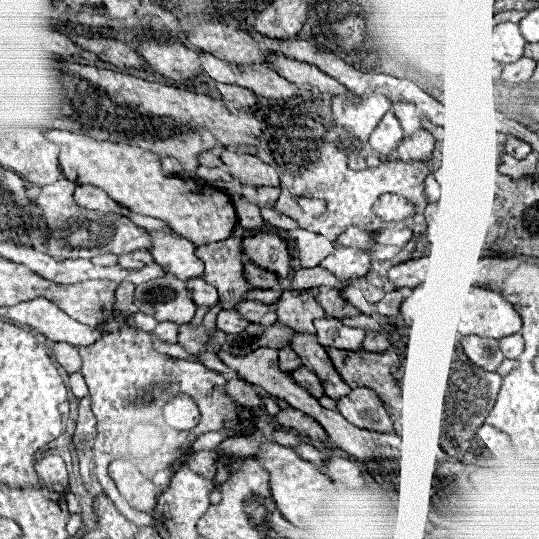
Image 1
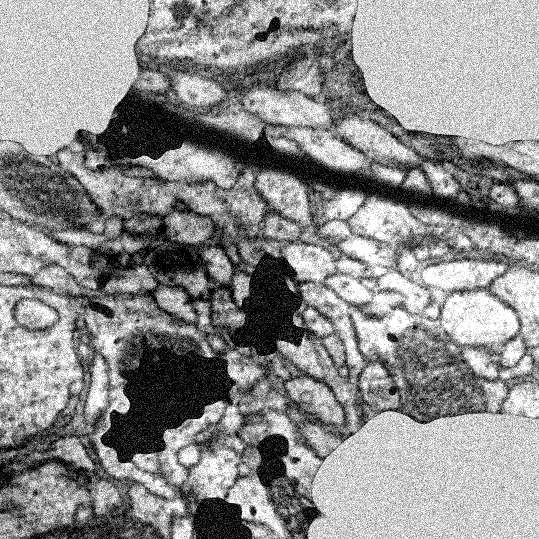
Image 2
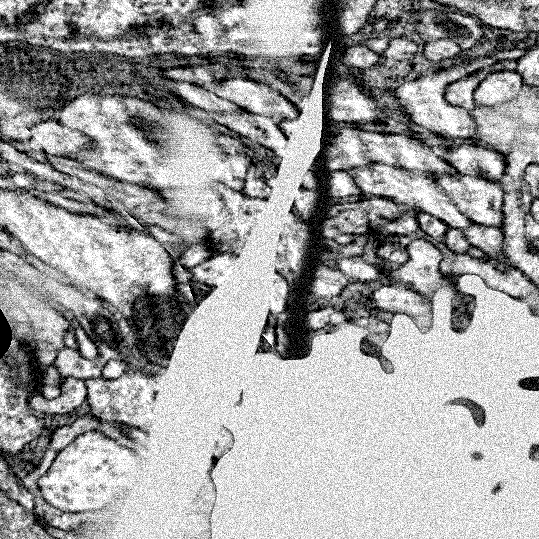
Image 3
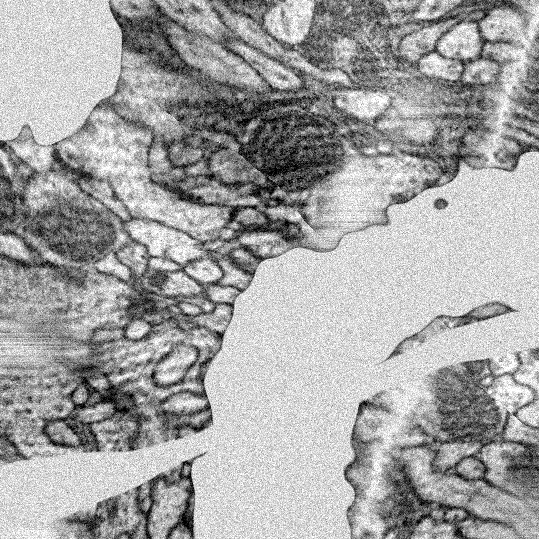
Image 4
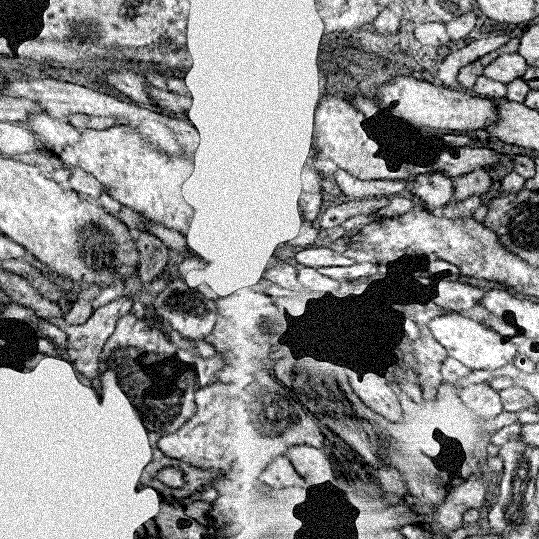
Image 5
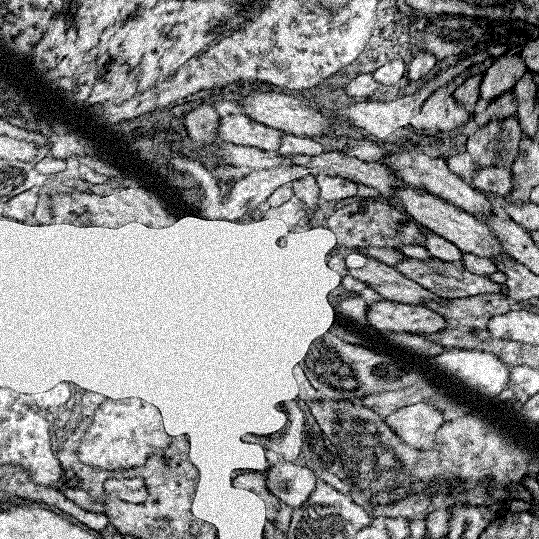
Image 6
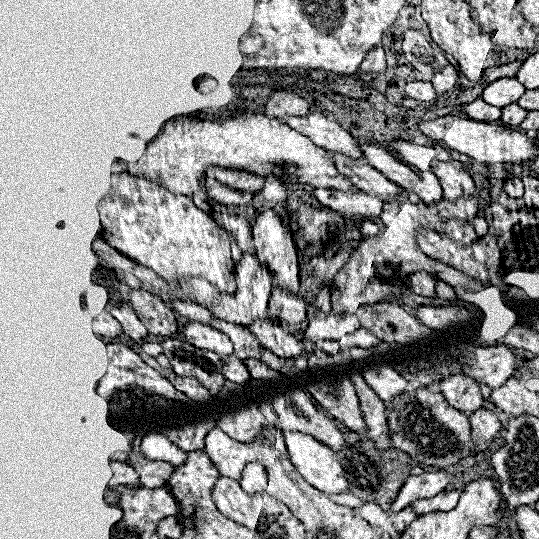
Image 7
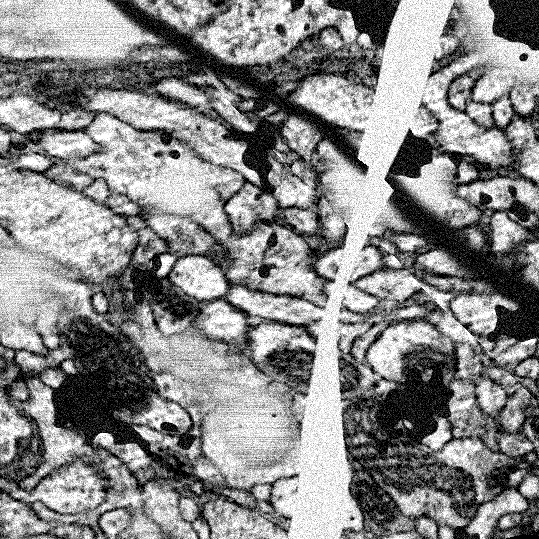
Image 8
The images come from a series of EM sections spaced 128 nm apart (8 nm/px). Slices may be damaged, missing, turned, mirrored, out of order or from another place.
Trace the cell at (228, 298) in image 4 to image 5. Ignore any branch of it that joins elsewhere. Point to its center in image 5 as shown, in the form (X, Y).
(269, 327)

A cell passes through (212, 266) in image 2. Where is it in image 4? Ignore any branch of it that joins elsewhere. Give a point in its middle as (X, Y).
(204, 270)

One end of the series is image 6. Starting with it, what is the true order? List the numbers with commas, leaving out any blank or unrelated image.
6, 3, 8, 5, 7, 2, 1, 4

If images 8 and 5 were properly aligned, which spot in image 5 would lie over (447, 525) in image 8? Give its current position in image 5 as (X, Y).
(415, 507)

